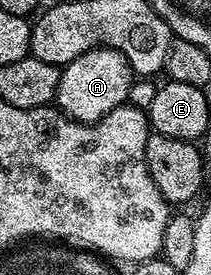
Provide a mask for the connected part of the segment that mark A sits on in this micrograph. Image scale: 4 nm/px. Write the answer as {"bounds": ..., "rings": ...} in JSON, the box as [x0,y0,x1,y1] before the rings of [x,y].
{"bounds":[54,48,133,124],"rings":[[[95,48],[63,65],[54,101],[55,107],[73,120],[93,124],[127,101],[133,79],[130,62],[121,52],[113,48]]]}

